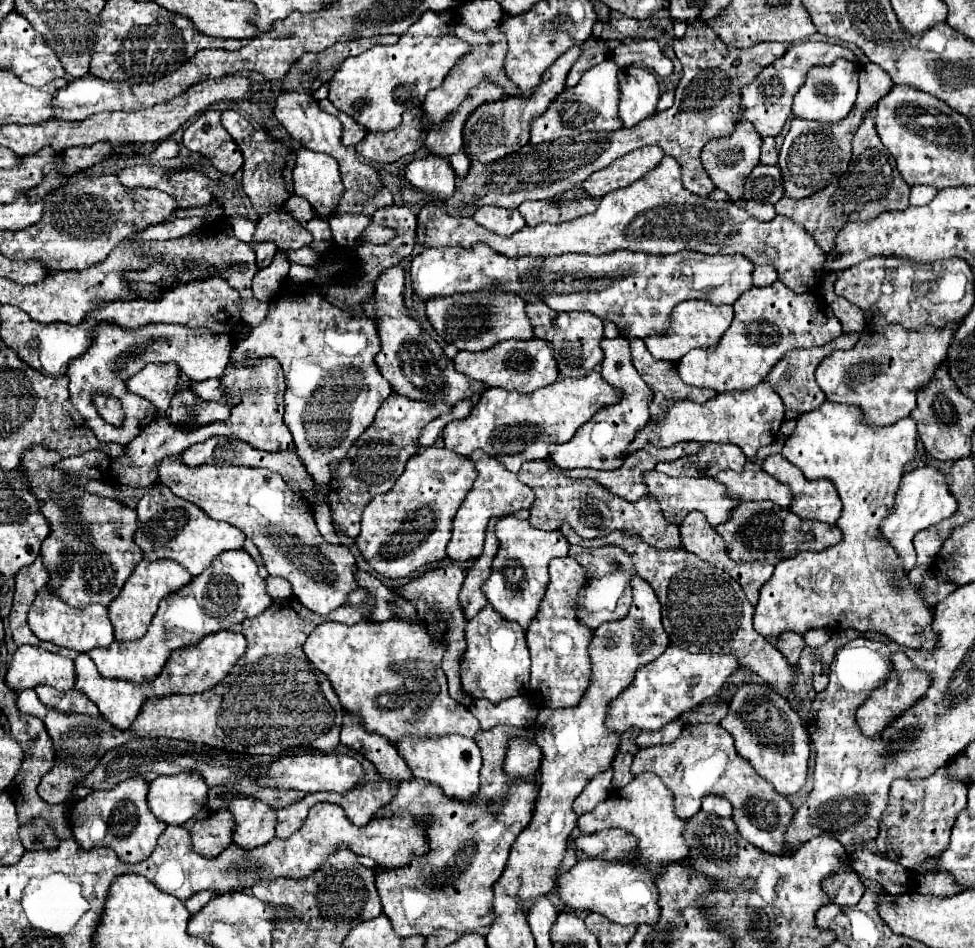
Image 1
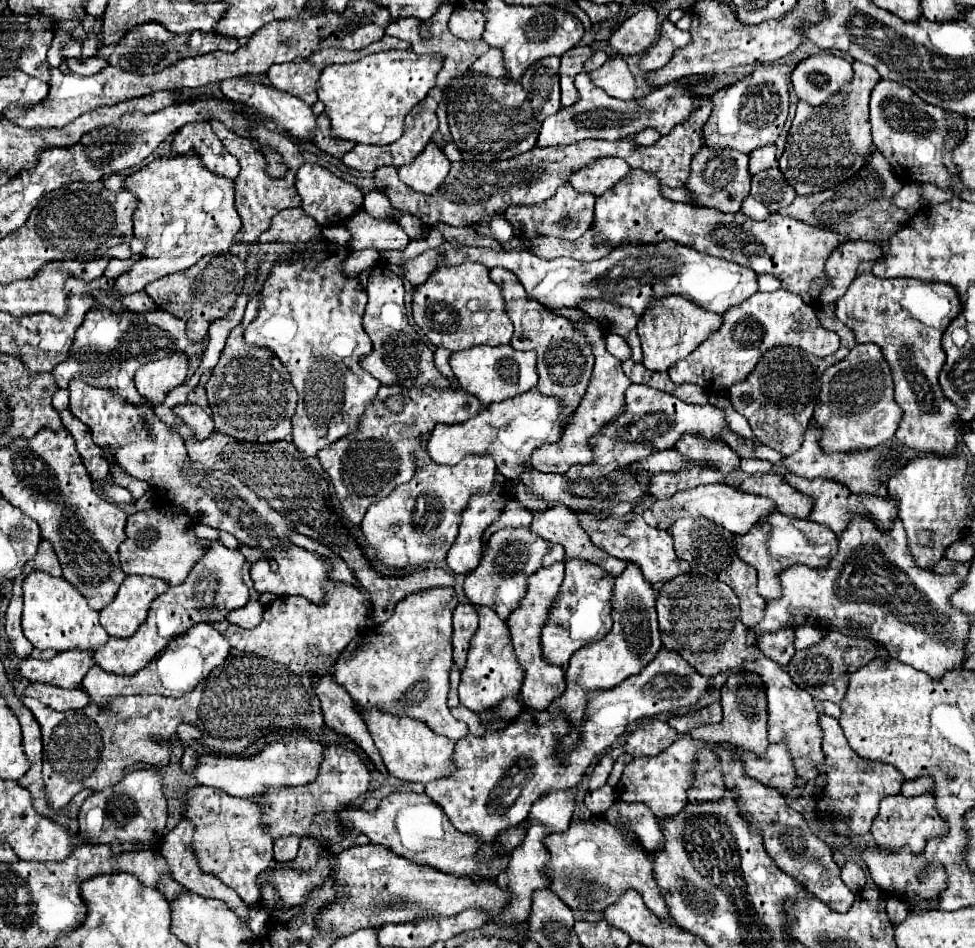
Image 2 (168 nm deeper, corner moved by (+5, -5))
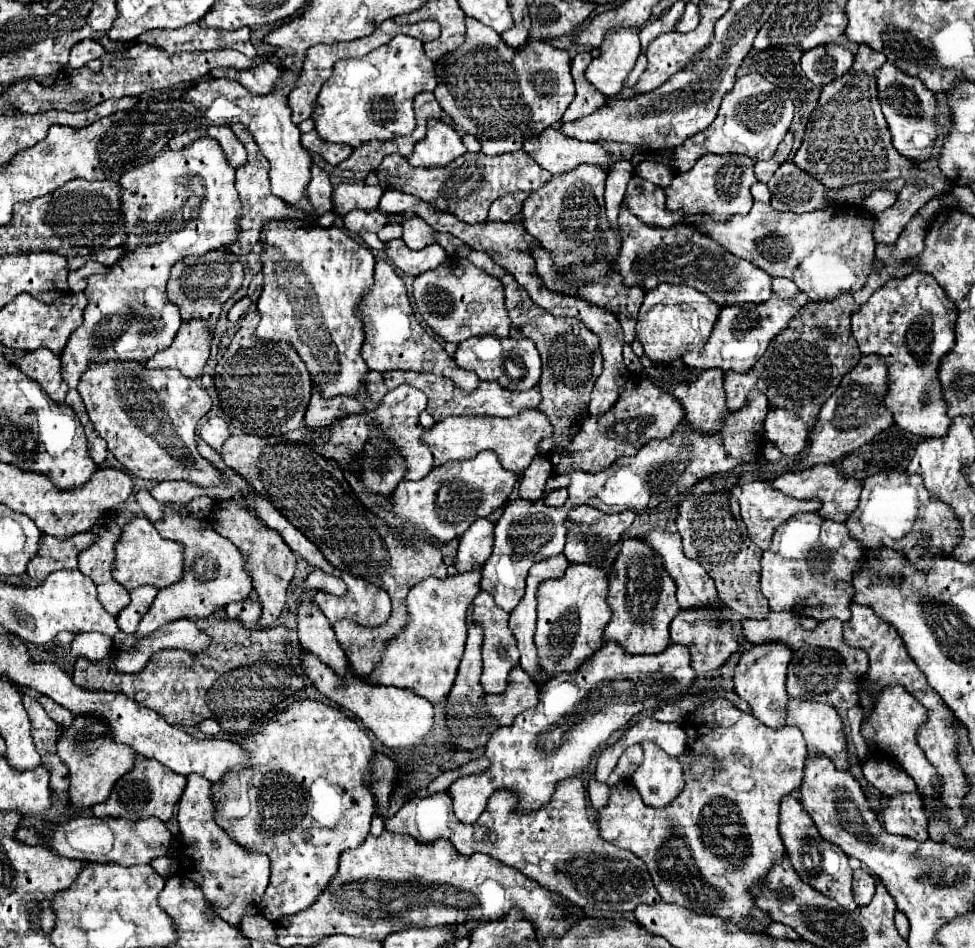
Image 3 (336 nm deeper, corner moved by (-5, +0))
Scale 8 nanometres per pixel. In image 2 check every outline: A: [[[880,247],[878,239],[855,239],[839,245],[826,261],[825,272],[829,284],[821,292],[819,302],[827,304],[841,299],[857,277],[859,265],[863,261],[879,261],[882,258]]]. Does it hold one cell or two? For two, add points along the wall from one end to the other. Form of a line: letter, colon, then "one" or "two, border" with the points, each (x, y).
A: one

